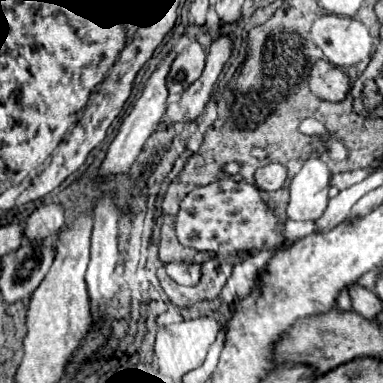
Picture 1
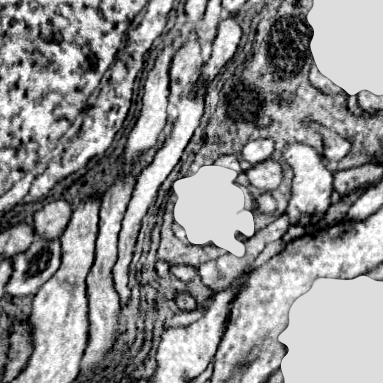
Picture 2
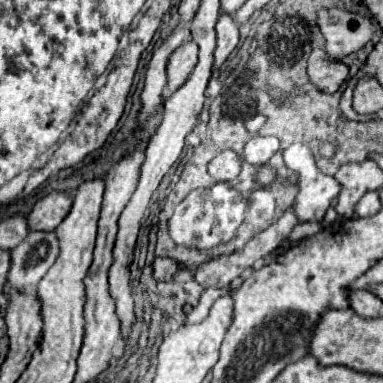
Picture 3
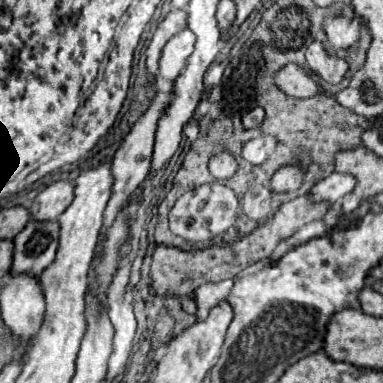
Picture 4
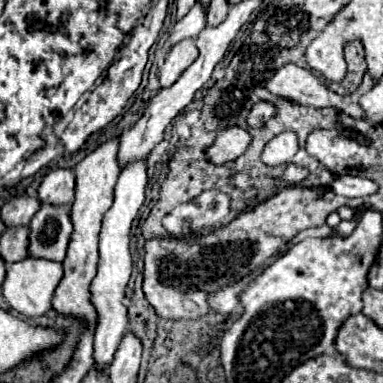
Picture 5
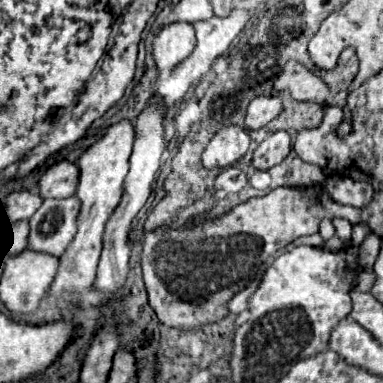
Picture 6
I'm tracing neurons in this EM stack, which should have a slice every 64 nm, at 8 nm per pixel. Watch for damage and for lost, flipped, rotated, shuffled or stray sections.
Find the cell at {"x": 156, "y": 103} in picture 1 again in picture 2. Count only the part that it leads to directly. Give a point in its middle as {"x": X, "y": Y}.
{"x": 156, "y": 100}

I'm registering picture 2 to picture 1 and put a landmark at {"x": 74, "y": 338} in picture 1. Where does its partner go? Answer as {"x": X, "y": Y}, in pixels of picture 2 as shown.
{"x": 73, "y": 338}

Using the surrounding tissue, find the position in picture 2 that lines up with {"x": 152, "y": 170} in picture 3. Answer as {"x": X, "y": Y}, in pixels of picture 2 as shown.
{"x": 155, "y": 171}

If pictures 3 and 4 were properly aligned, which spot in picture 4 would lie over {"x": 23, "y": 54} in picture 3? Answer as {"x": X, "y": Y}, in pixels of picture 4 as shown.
{"x": 23, "y": 51}

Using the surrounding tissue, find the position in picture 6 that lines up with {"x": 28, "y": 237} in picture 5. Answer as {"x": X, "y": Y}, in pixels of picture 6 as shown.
{"x": 23, "y": 237}

